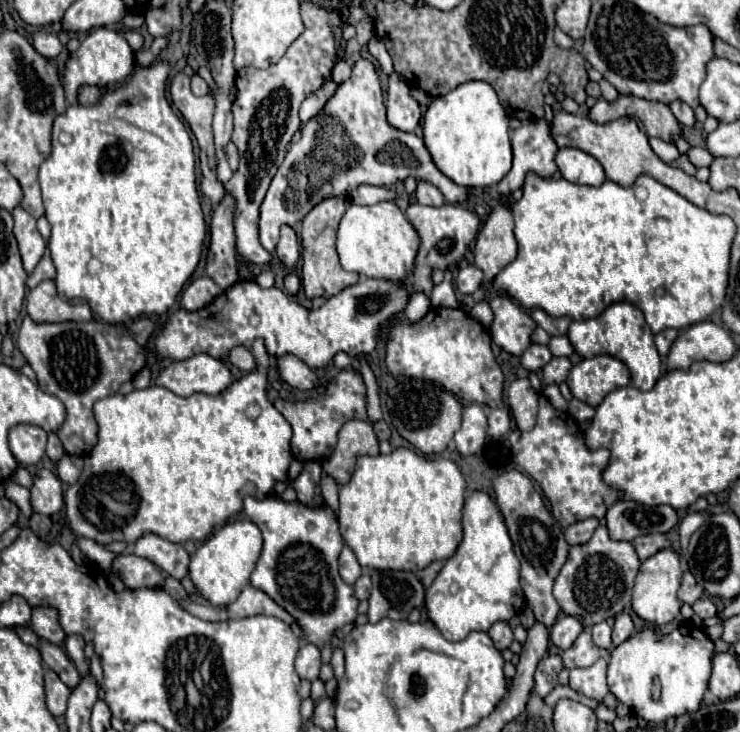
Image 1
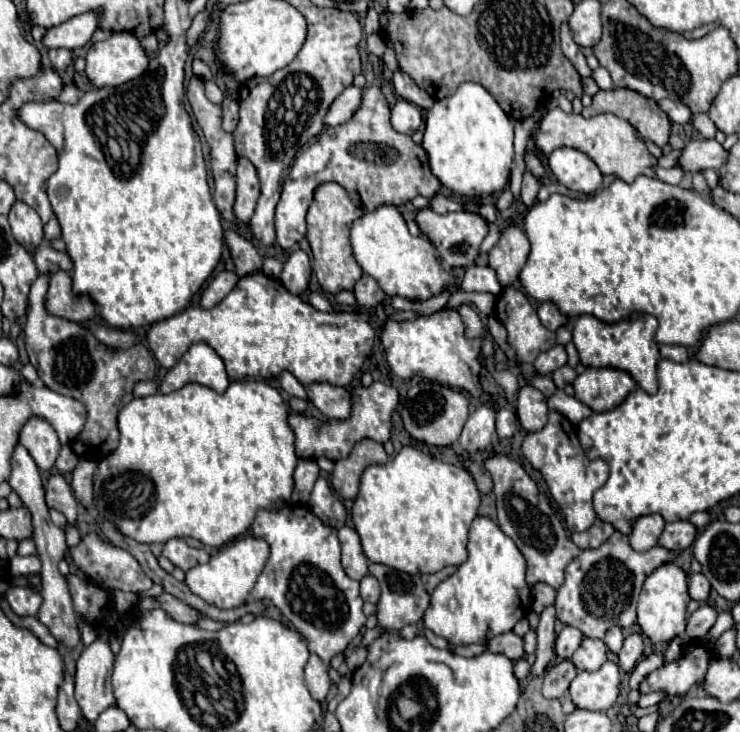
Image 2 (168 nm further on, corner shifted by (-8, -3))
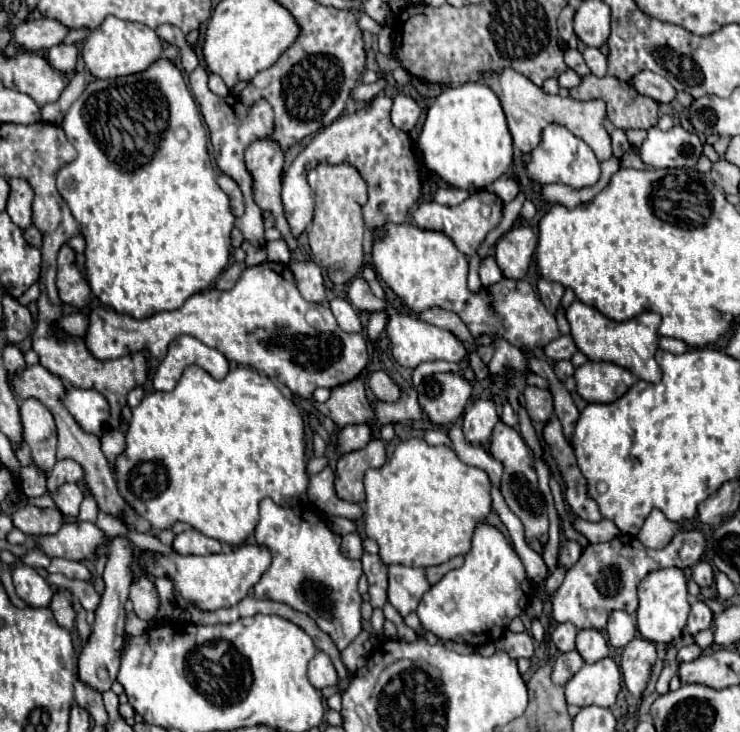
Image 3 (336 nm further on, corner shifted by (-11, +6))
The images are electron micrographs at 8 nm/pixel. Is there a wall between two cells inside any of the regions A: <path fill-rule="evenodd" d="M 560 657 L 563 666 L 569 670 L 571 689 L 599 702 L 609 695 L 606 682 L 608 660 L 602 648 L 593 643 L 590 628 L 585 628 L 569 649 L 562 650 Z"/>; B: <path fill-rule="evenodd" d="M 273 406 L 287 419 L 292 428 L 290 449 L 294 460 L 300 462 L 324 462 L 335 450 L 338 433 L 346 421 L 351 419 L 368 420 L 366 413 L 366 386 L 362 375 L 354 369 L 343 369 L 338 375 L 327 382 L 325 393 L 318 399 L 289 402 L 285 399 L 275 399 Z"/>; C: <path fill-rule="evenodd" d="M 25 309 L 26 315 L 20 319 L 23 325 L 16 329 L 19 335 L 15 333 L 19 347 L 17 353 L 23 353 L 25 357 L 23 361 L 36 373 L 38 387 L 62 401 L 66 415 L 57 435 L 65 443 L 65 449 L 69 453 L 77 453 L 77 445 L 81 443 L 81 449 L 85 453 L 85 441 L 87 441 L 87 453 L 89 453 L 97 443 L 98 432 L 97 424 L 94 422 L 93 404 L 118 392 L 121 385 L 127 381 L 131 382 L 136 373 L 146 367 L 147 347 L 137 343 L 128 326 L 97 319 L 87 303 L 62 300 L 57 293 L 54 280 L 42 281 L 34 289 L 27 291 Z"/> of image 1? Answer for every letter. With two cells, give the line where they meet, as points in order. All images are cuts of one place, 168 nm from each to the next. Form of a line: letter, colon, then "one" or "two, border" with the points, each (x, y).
A: two, border (604, 656), (599, 657), (588, 666), (574, 667), (569, 670)
B: one
C: two, border (26, 315), (34, 322), (60, 322), (64, 320), (84, 322), (95, 317)

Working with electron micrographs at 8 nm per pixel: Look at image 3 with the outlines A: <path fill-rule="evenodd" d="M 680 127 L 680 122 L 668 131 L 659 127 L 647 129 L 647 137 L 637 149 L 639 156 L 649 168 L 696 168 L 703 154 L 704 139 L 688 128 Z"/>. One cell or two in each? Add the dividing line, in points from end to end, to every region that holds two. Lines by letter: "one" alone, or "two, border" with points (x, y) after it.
A: one

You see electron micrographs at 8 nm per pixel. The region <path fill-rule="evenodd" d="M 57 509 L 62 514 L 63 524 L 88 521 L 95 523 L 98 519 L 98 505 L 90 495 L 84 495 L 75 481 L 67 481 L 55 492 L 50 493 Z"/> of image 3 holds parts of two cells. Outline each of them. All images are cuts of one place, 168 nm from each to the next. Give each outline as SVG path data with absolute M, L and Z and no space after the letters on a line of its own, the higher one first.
M75 481L63 483L58 489L55 489L55 492L51 492L50 494L61 514L71 516L72 518L79 514L78 512L81 510L82 500L85 495Z
M85 495L84 499L82 500L82 507L81 510L79 510L79 514L75 517L66 516L62 514L63 518L63 524L69 523L69 522L80 522L80 521L88 521L95 523L98 519L98 505L95 501L95 499L90 495Z

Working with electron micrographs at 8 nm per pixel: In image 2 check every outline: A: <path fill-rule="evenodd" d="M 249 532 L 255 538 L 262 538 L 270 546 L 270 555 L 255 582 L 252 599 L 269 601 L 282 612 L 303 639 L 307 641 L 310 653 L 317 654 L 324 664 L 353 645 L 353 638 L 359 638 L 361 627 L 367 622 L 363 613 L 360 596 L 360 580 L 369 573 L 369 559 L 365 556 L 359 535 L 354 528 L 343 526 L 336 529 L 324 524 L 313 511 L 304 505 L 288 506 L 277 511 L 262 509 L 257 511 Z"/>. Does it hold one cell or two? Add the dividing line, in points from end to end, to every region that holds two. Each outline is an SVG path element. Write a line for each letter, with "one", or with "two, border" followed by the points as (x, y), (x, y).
A: two, border (338, 529), (337, 537), (341, 546), (340, 562), (342, 568), (350, 577), (359, 581)

